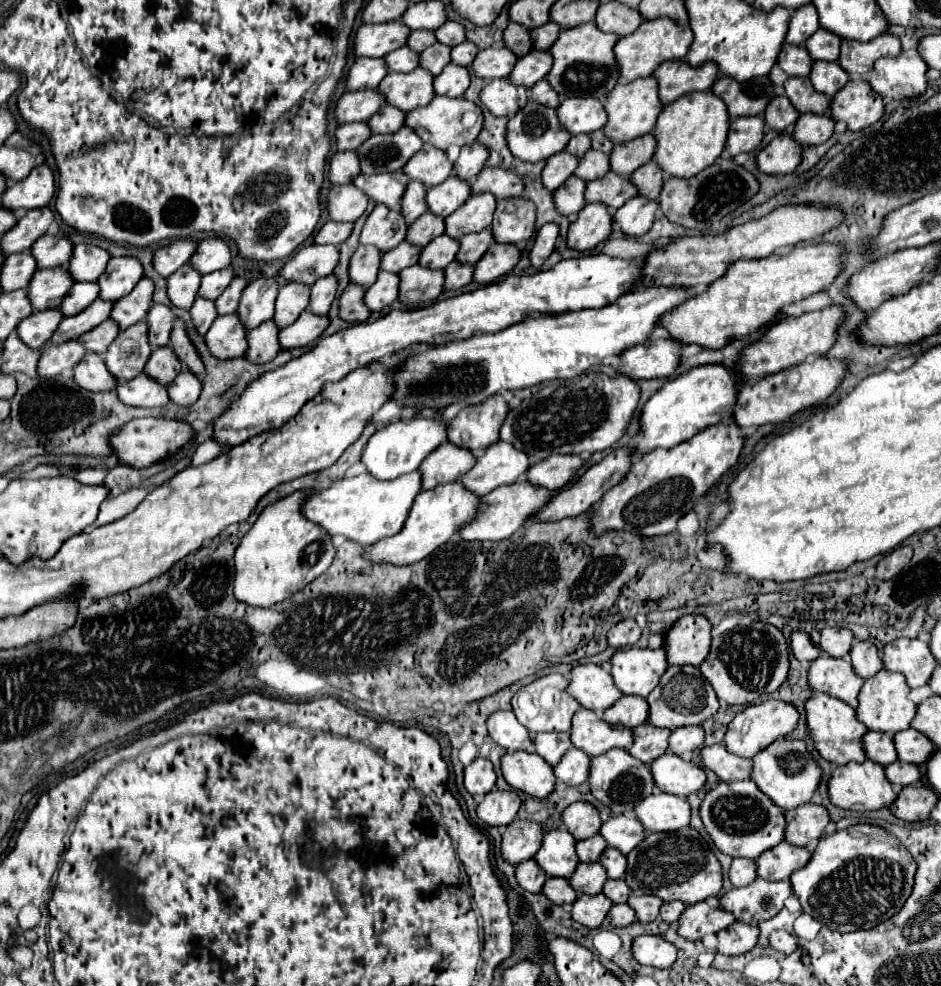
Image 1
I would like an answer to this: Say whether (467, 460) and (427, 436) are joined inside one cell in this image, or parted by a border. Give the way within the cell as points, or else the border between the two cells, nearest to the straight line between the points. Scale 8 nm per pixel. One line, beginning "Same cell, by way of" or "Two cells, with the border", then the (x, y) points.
Two cells, with the border (418, 470), (418, 467), (423, 463), (423, 460), (432, 451), (435, 451), (436, 447), (440, 446), (440, 443), (443, 443), (447, 440)

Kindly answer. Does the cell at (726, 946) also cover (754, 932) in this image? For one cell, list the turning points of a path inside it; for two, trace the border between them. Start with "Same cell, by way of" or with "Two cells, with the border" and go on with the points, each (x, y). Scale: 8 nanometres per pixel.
Same cell, by way of (739, 945)

